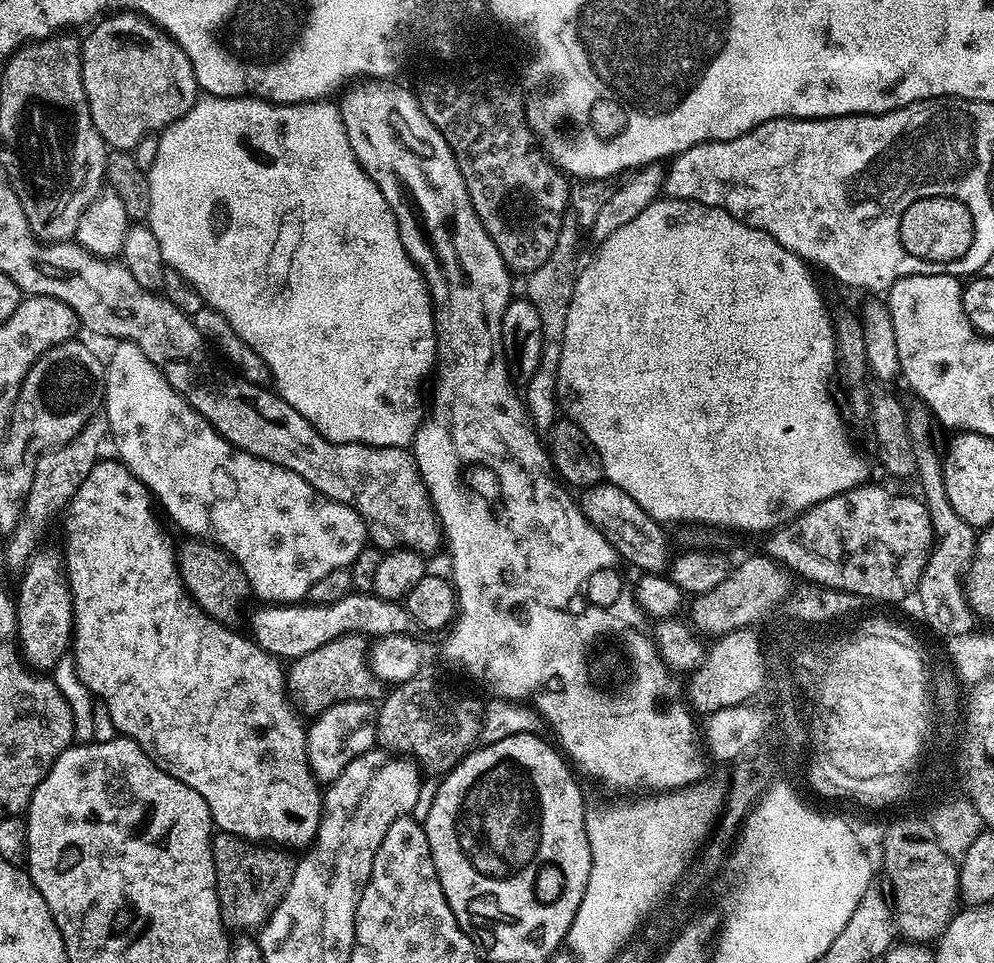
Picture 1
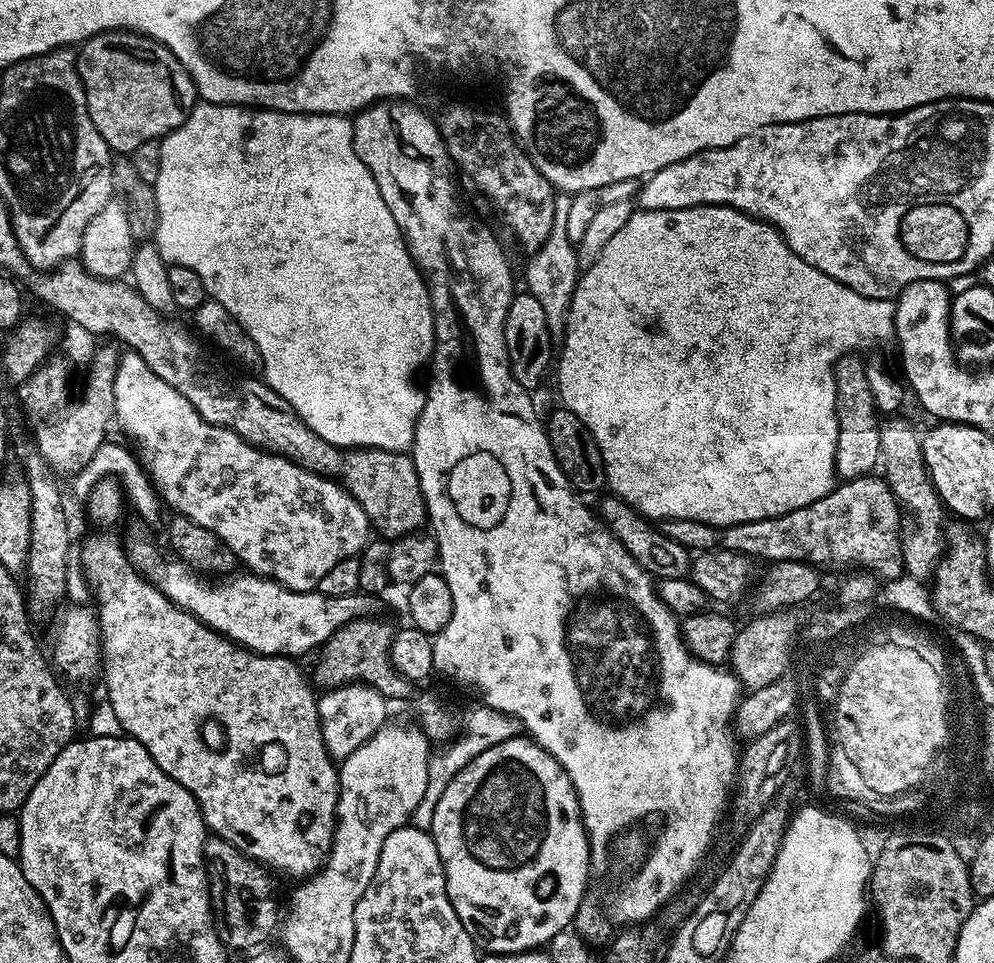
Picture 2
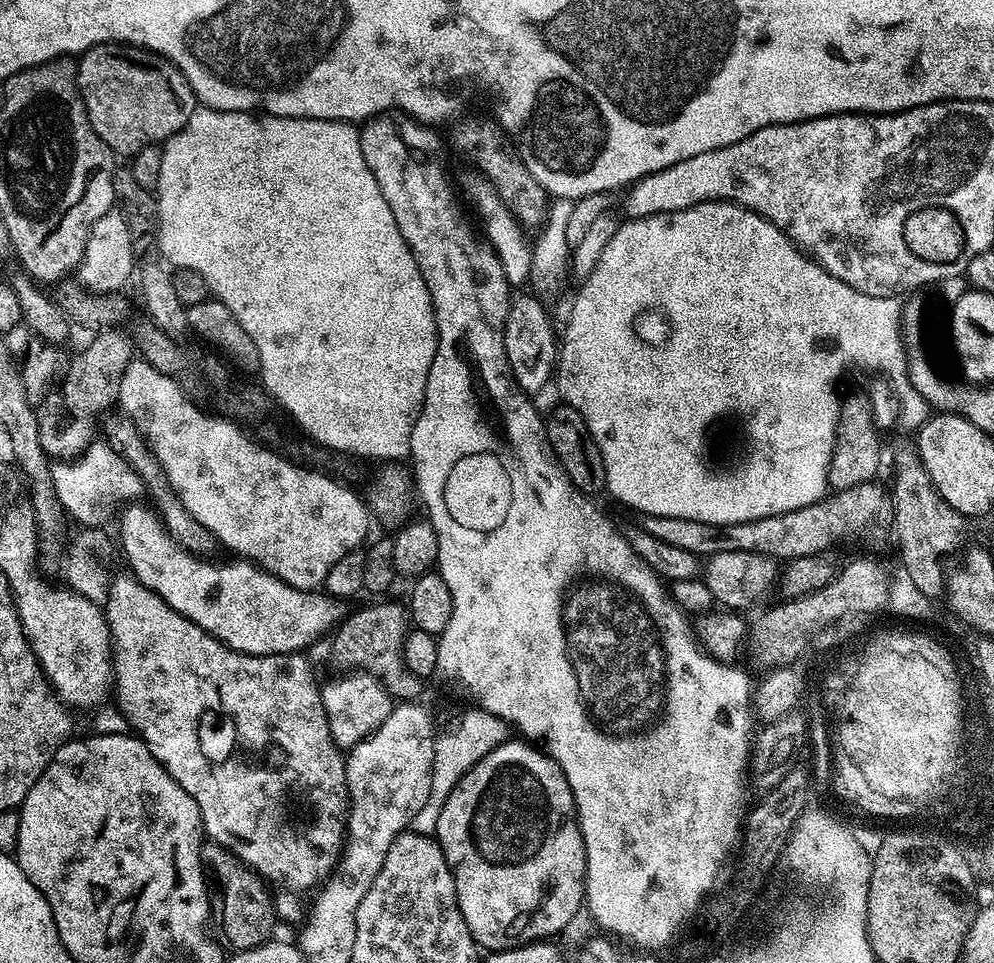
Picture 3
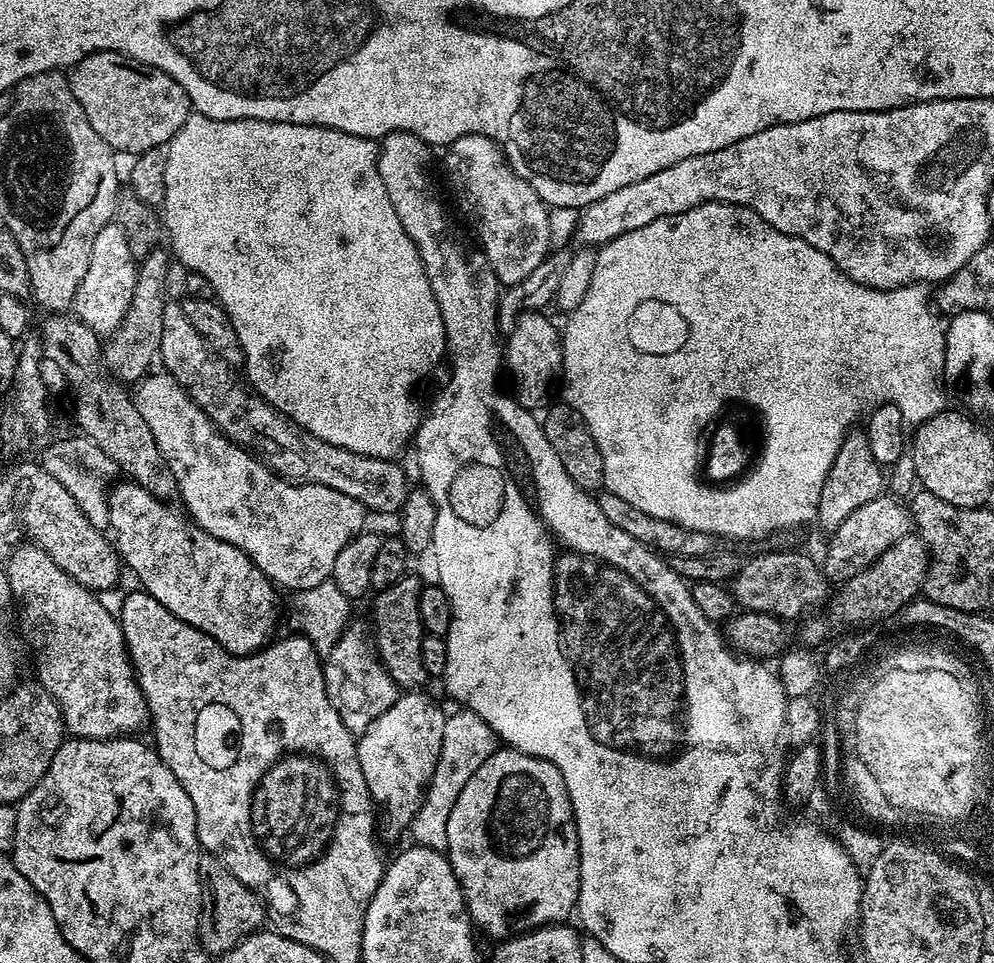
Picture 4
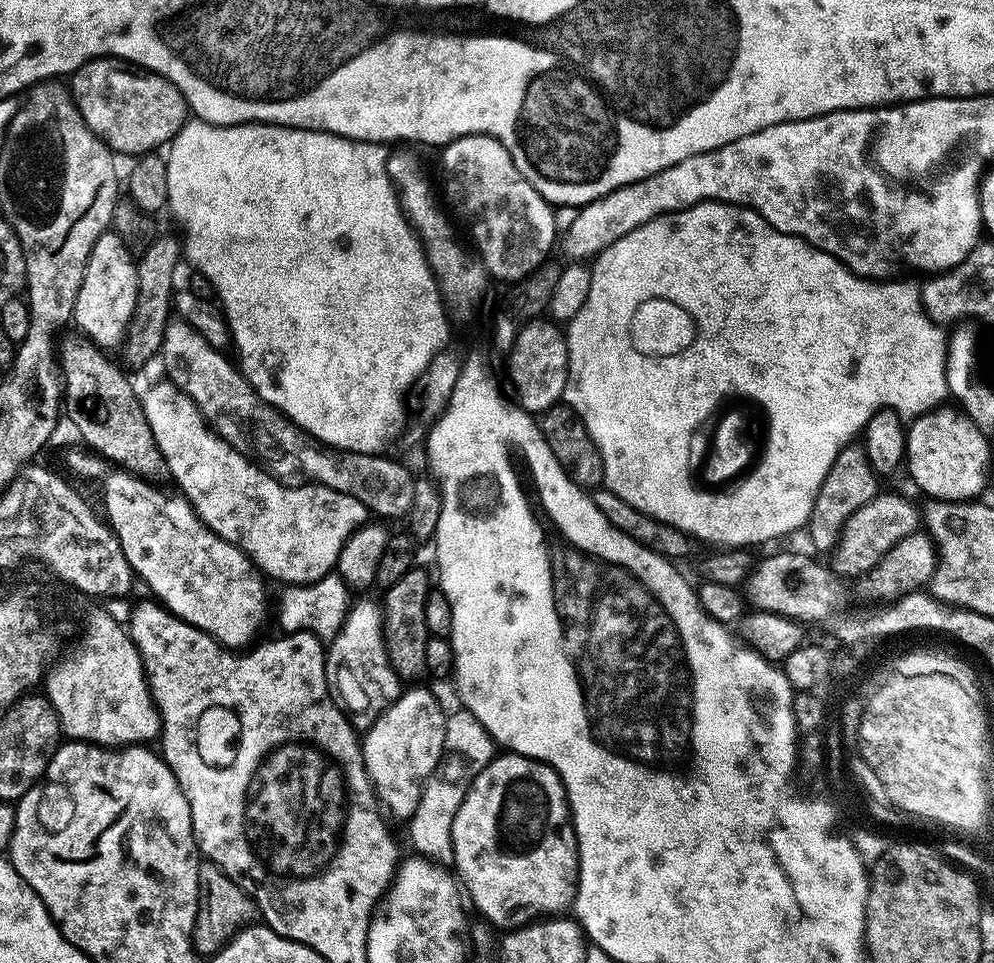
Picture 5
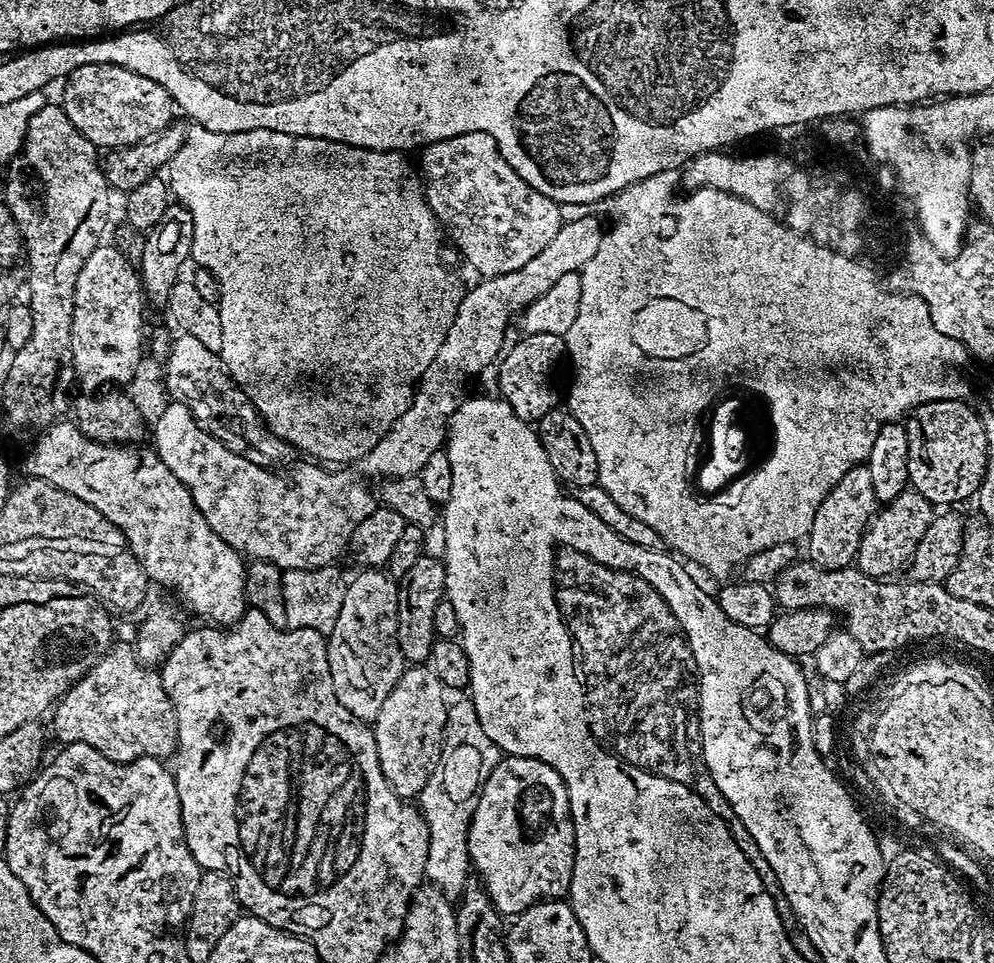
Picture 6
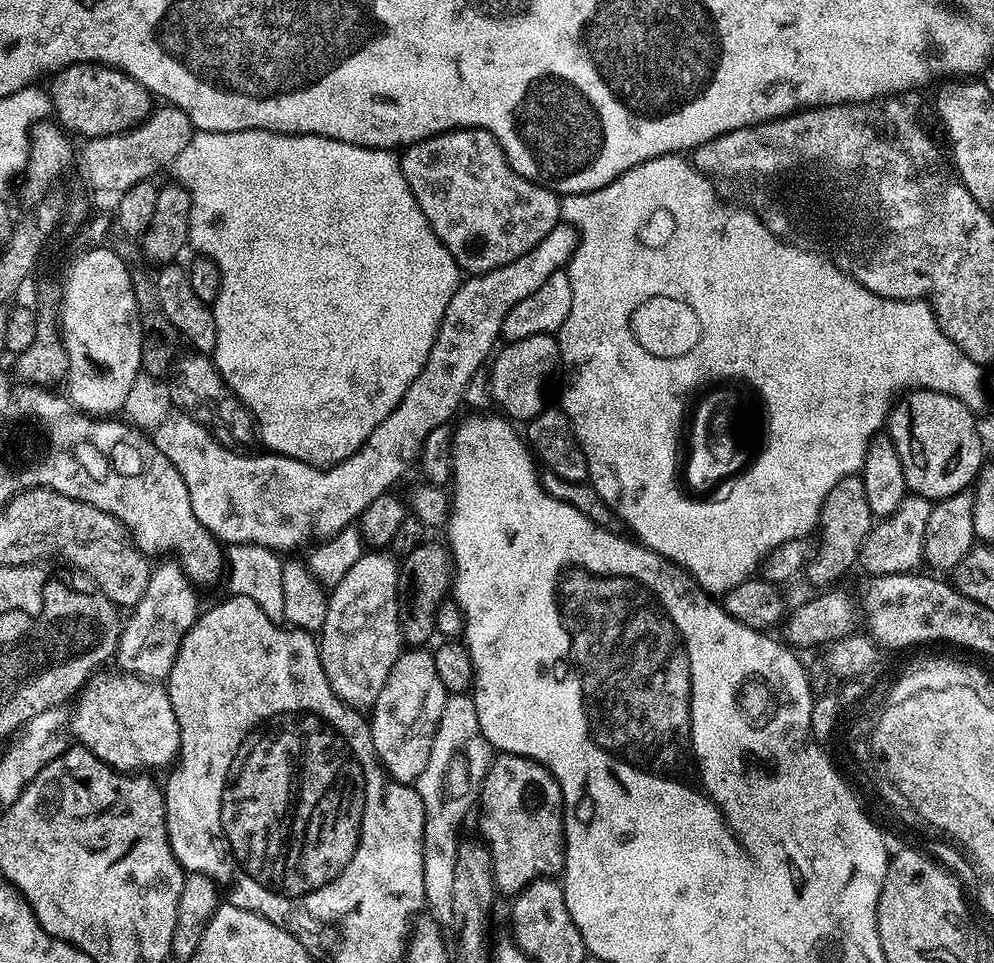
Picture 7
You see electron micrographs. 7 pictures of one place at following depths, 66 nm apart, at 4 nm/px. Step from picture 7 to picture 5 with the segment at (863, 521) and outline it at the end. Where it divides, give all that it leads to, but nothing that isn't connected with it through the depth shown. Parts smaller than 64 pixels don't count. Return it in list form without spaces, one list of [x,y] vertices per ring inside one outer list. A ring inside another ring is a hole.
[[[859,443],[849,444],[839,452],[838,458],[832,459],[832,465],[818,490],[814,510],[806,525],[808,540],[818,551],[828,554],[835,549],[850,516],[862,510],[862,506],[869,504],[878,494],[876,481],[878,481],[878,475],[872,469],[867,454]]]

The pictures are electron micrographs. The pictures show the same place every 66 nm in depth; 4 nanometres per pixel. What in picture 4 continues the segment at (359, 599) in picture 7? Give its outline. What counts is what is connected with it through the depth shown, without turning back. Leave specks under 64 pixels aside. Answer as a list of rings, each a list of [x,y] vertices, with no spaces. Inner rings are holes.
[[[349,626],[340,641],[323,661],[324,681],[330,702],[342,718],[346,730],[353,734],[365,732],[383,712],[394,706],[398,689],[374,647],[373,641],[360,628]]]

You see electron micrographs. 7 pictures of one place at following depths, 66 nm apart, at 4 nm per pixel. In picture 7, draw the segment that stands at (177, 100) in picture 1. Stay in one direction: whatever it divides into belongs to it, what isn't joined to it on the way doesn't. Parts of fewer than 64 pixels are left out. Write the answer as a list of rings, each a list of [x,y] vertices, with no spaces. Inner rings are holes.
[[[72,64],[55,73],[50,87],[52,112],[69,133],[89,138],[118,135],[139,127],[154,111],[154,97],[139,82],[106,64]]]

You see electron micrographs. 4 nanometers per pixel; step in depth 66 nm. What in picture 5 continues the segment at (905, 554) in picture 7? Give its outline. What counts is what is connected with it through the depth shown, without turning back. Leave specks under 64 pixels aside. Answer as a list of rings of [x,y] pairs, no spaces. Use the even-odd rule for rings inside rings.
[[[881,491],[869,504],[862,506],[862,510],[850,516],[839,543],[831,553],[830,567],[833,572],[845,578],[863,578],[871,568],[878,567],[880,559],[891,548],[898,546],[898,542],[902,542],[902,538],[906,538],[911,532],[917,531],[921,524],[921,513],[906,497],[899,496],[896,492]]]

